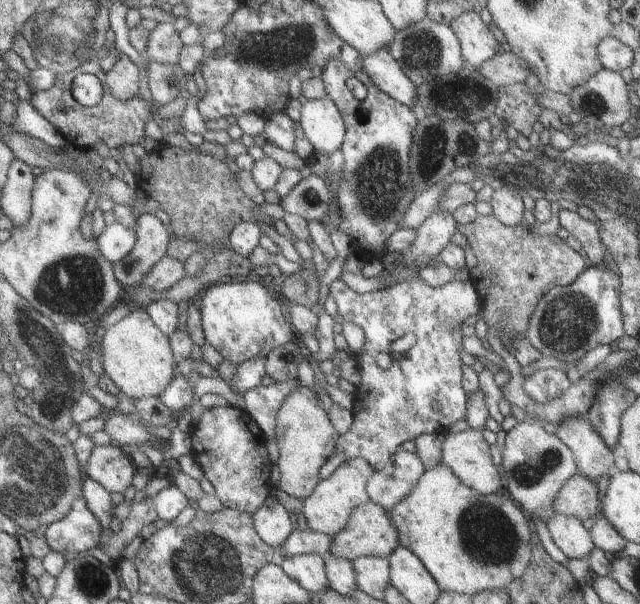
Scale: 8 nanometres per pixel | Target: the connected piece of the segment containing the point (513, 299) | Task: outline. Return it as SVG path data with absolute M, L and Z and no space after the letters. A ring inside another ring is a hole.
M477 215L471 222L456 225L456 229L465 236L475 256L475 266L468 270L468 274L469 281L479 297L482 319L488 327L496 328L497 336L503 345L513 333L525 334L532 309L538 303L535 300L542 297L547 288L551 288L554 284L560 287L567 285L589 266L589 262L581 254L573 251L562 241L555 244L548 239L548 235L535 233L533 236L528 231L529 228L521 226L521 222L516 225L504 225L493 215Z

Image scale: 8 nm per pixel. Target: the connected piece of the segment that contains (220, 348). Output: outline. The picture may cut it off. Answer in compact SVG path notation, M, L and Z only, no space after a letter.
M243 280L211 284L198 295L200 325L205 340L222 358L238 365L253 357L263 357L275 347L294 337L294 331L285 320L279 296L266 289L264 282Z

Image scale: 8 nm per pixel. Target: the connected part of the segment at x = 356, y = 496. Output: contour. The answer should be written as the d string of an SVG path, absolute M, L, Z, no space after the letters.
M353 457L344 460L327 478L318 480L313 490L302 499L300 513L305 517L307 528L329 536L339 532L345 526L352 508L369 502L364 488L373 472L375 469L369 463Z

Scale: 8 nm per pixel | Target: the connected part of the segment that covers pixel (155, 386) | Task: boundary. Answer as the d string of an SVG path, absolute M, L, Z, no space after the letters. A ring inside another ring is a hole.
M132 307L127 316L107 326L99 343L103 372L119 388L120 395L131 399L157 397L174 377L176 364L169 339L150 321L143 308Z

